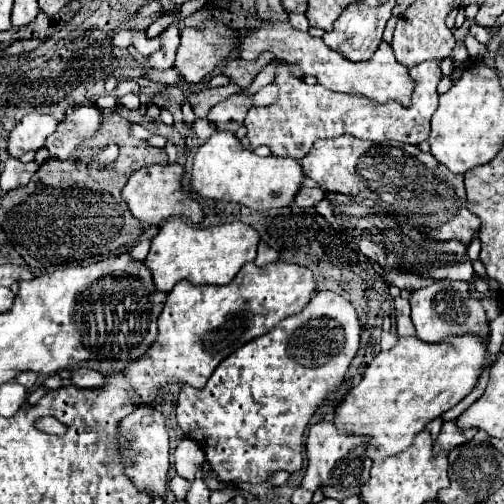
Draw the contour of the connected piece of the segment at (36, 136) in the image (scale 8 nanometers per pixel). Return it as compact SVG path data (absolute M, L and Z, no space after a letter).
M29 113L23 117L21 123L11 131L9 137L9 155L19 159L27 151L37 151L45 147L45 139L55 133L57 121L51 115Z

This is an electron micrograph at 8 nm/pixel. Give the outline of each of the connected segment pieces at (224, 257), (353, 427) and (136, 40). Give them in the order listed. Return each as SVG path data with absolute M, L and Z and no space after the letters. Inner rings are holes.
M169 219L151 241L145 265L153 275L153 283L159 291L169 293L175 283L187 279L193 285L227 285L235 279L239 269L255 259L259 245L259 233L239 221L225 223L221 227L199 229L187 225L183 219Z
M461 335L449 337L441 343L425 343L419 337L399 337L397 345L391 351L379 353L369 367L365 369L359 385L343 395L335 409L335 427L345 435L367 435L371 437L371 445L377 447L381 455L395 455L405 451L415 435L425 429L429 421L439 417L441 413L455 407L465 395L475 387L481 365L487 357L487 341L477 335Z
M139 31L139 33L133 33L133 39L131 39L131 45L143 55L143 57L151 57L155 51L161 49L161 37L147 37L145 31Z

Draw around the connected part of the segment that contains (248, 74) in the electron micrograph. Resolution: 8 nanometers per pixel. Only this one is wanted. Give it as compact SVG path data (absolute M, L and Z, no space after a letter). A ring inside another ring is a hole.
M263 53L263 55L259 55L255 61L231 59L231 63L227 63L227 67L223 69L223 73L225 73L227 77L231 77L233 83L237 83L239 87L247 89L247 87L253 83L253 79L257 77L257 73L259 73L265 65L269 65L273 59L275 59L273 53Z

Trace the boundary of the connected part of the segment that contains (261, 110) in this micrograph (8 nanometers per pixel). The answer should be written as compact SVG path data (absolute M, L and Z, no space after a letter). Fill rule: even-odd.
M425 61L409 67L409 75L415 79L413 107L401 107L391 101L387 105L375 105L365 97L335 93L323 89L323 85L307 85L303 79L289 75L287 63L273 63L277 69L275 83L279 85L279 101L271 107L253 107L247 113L245 127L247 139L253 147L267 145L273 155L303 159L317 139L333 139L339 135L353 135L369 141L403 141L419 145L429 137L429 121L437 109L437 83L441 79L439 61Z

